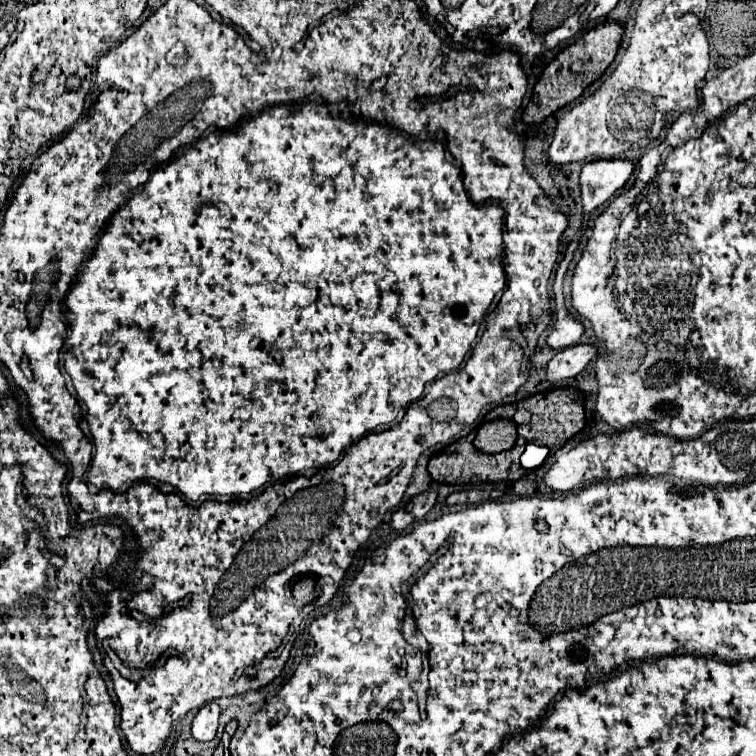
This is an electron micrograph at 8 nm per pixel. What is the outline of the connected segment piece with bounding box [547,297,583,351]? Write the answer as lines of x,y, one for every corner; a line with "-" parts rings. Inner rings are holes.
557,299
557,309
555,309
555,323
551,327
551,333
547,337
547,345
555,351
561,351
565,347
571,347
575,343
579,343
581,335
583,335
583,325
581,321
573,319
567,311
567,307
563,305
563,299
-
561,303
561,305
559,305

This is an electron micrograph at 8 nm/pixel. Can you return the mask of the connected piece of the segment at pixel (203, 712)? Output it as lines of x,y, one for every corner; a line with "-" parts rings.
207,703
195,715
191,733
197,741
211,741
217,733
217,723
219,723
219,705
217,703

